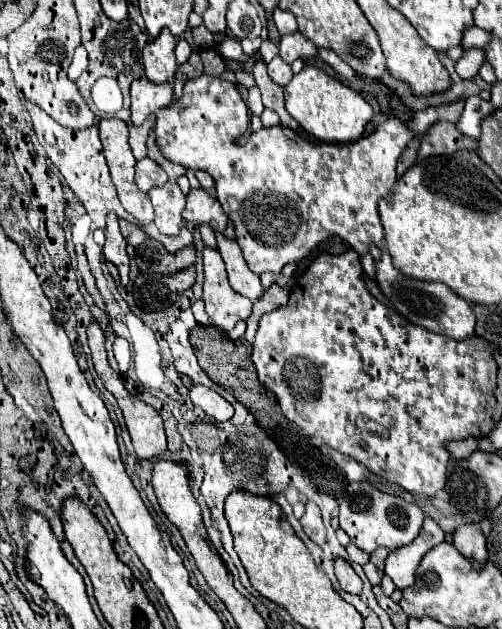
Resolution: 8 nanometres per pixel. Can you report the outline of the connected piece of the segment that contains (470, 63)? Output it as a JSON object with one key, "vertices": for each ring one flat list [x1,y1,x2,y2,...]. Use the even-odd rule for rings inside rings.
{"vertices":[[465,49,461,59,455,63,455,71,461,75,461,79,471,79,477,75,483,63,485,63,483,49]]}

